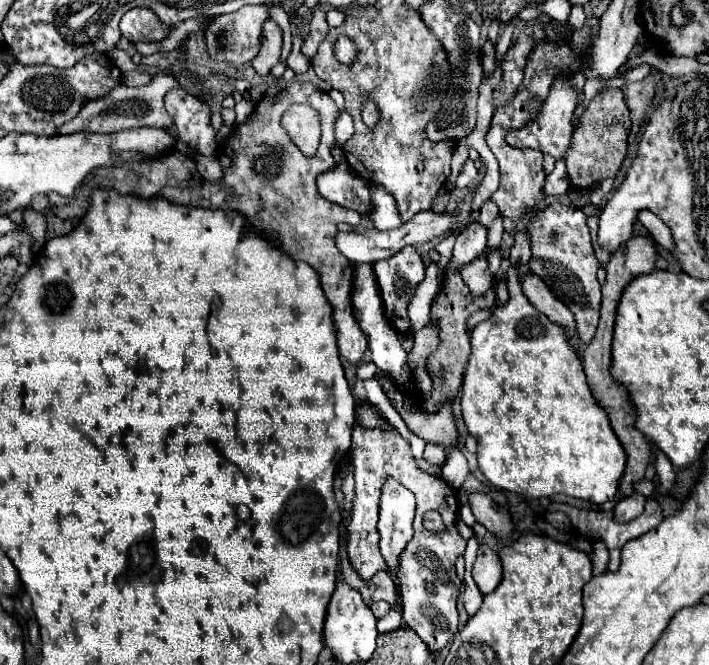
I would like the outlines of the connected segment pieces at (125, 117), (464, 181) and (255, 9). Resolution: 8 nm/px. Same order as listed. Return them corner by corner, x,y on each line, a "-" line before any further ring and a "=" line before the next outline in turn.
167,73
153,75
151,83
143,85
143,87
117,85
107,97
99,97
99,101
89,101
87,105
83,105
79,115
73,121
69,121
67,125
63,125
63,129
59,129
59,133
79,133
79,131
115,133
115,131
123,131
123,129
135,129
135,127
171,129
173,127
173,119
165,111
163,97
171,89
177,89
177,87
179,87
179,81
173,75
167,75
=
469,159
469,161
461,167
461,171
459,171
459,177
457,177
457,187
459,187
459,189
469,187
475,179
477,179
477,169
475,169
473,161
=
247,5
235,13
211,19
205,29
205,43
209,57
215,61
231,61
235,65
243,65
251,61
259,51
261,29
267,19
269,19
269,11
265,5

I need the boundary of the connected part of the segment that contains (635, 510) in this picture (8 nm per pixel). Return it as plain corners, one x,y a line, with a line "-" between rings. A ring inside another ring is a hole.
633,493
629,497
623,497
615,507
615,521
631,521
643,513
645,497
641,493

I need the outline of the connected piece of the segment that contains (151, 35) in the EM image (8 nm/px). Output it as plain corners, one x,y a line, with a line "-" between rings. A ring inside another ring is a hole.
135,7
135,9
127,11
121,19
121,33
131,43
137,43
137,41
159,43
159,41
167,39
169,31
171,29
151,9

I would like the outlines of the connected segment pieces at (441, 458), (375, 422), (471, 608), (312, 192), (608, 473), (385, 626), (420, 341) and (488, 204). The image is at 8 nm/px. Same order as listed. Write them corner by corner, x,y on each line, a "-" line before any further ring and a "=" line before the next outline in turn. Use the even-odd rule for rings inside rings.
427,443
425,447
425,459
433,465
443,465
445,463
445,453
443,453
443,447
437,447
437,445
431,445
=
357,401
357,419
361,421
363,427
381,427
381,429
389,429
389,423
383,421
377,413
371,411
371,405
367,401
=
469,573
469,575
465,575
463,583
465,583
465,591
463,591
463,605
465,605
465,611
473,617
473,615
479,611
479,607
481,607
483,595
481,595
479,587
475,585
475,581
471,579
471,573
=
301,83
297,87
287,87
283,93
277,93
275,97
263,97
255,105
247,121
233,127
233,133
229,135
229,139
223,141
219,147
221,153
231,153
229,169
231,169
233,191
229,191
229,183
225,181
225,185
205,183
205,187
163,189
163,193
159,195
181,205
239,211
247,217
251,225
263,231
265,229
271,231
273,239
279,239
283,251
287,251
295,261
297,261
297,249
299,249
299,261
309,263
321,275
321,287
325,291
327,301
333,305
339,353
347,361
357,365
363,361
363,355
367,351
367,337
357,325
353,317
353,305
351,305
355,263
347,261
347,257
337,249
335,235
339,231
337,229
339,223
357,227
361,223
361,215
323,199
317,191
317,177
329,171
331,167
335,167
331,149
337,147
337,141
335,141
337,117
339,117
339,109
333,103
333,99
325,91
313,87
313,83
307,83
307,85
-
299,99
305,99
309,105
313,105
321,113
321,117
329,117
329,129
313,159
305,157
299,151
299,147
291,141
287,131
281,127
283,113
289,109
293,101
299,101
=
513,265
507,271
507,281
509,281
509,289
511,289
511,297
509,297
507,305
497,307
493,311
491,319
479,323
471,333
471,359
467,363
465,377
463,377
463,387
461,387
463,421
467,425
469,435
473,435
475,441
477,441
479,469
491,481
493,487
497,487
501,491
511,491
511,493
517,493
517,495
525,495
525,497
551,497
555,493
565,493
565,495
585,499
585,501
591,501
591,503
599,503
599,505
605,503
605,501
613,501
615,493
619,489
619,477
623,475
623,449
619,449
619,441
615,441
615,433
611,433
607,413
603,413
603,409
599,409
599,405
595,405
595,401
591,397
591,389
587,389
587,379
583,377
583,361
575,353
575,349
569,345
569,341
565,337
565,329
551,323
525,297
521,285
517,281
517,273
515,273
=
391,609
385,617
381,617
377,621
379,633
385,633
389,629
399,629
399,627
403,627
403,617
401,617
401,613
395,613
395,609
=
427,323
421,331
413,333
415,339
415,347
413,347
413,355
409,355
409,367
425,367
427,363
427,353
431,353
431,349
435,349
435,329
431,329
431,323
=
491,199
485,201
485,203
481,205
481,209
479,209
479,221
483,221
485,227
489,227
491,221
493,221
497,215
499,215
499,209
497,209
497,205
495,205

